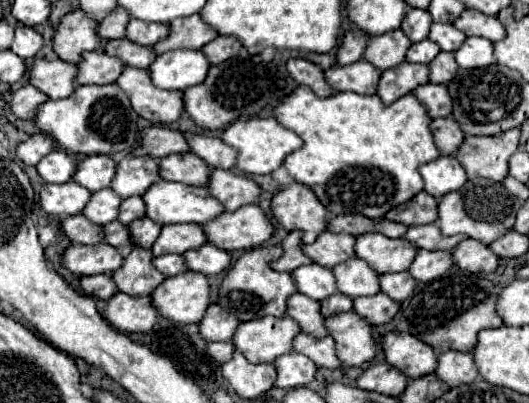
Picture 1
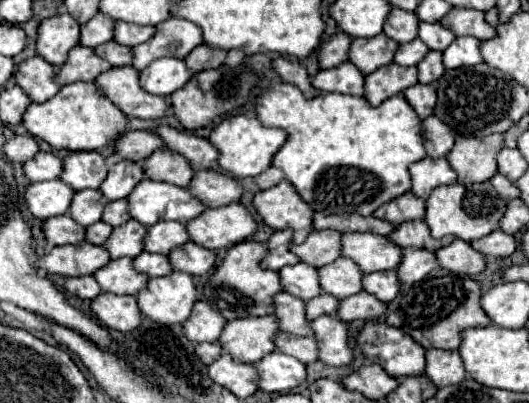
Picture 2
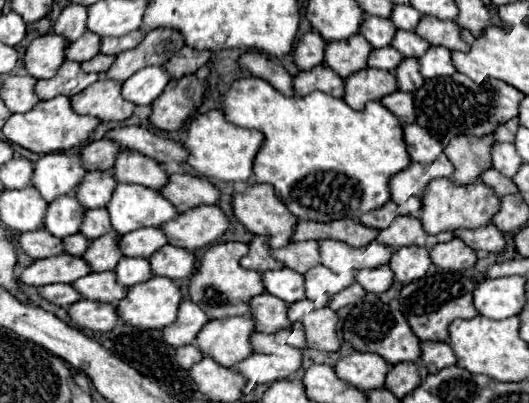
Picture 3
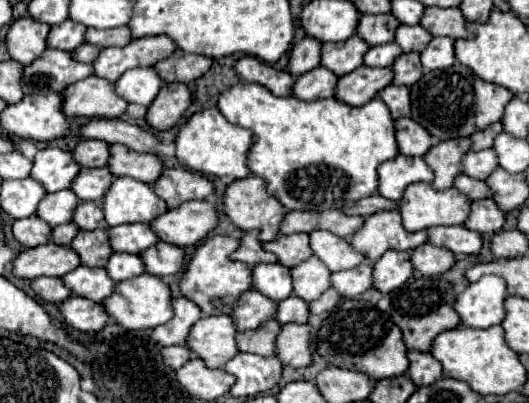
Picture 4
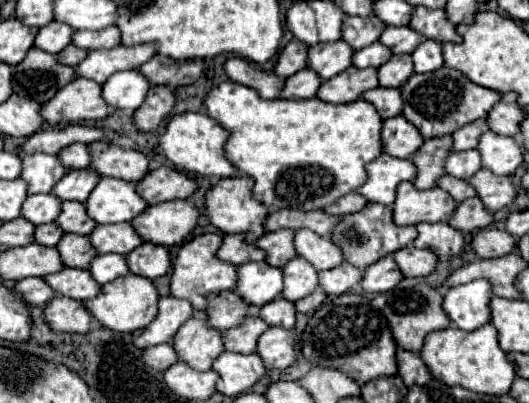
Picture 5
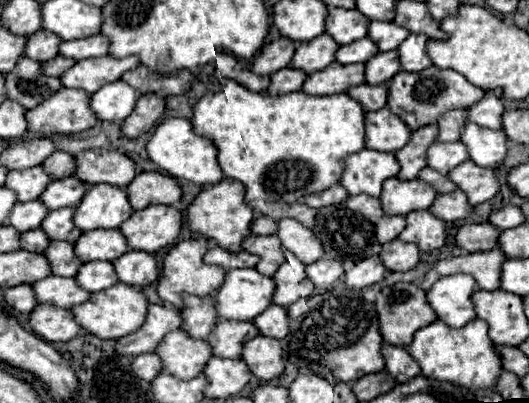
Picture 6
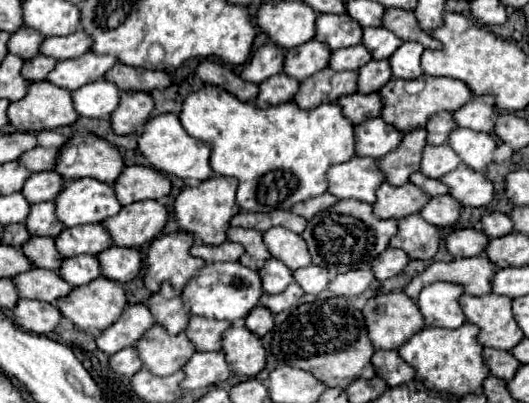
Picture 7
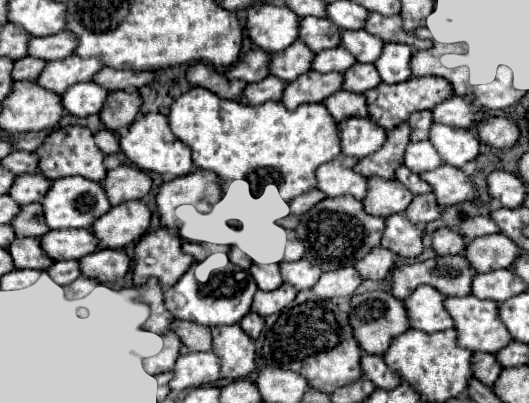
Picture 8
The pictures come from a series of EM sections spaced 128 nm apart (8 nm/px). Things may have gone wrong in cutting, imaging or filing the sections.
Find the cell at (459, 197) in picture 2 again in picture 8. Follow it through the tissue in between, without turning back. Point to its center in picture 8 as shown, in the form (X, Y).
(385, 197)

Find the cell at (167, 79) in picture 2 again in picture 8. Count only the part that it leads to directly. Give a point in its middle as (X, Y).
(86, 98)

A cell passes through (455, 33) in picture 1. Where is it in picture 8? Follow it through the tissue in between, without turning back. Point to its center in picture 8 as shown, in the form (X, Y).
(366, 49)

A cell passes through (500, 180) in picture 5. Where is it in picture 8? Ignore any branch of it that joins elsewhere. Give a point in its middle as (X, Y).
(450, 187)

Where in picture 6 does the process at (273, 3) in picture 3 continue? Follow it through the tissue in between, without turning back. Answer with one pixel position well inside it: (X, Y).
(182, 20)

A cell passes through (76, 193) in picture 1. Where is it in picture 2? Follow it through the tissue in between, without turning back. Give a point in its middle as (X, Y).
(46, 199)

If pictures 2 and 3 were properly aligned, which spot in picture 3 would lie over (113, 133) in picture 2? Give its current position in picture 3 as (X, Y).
(101, 137)

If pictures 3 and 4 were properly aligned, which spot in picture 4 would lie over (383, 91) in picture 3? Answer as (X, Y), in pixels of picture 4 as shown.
(391, 86)

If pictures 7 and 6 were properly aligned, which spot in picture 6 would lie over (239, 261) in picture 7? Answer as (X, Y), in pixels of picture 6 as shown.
(243, 266)

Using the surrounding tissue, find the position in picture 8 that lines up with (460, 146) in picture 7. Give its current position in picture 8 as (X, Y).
(456, 146)

